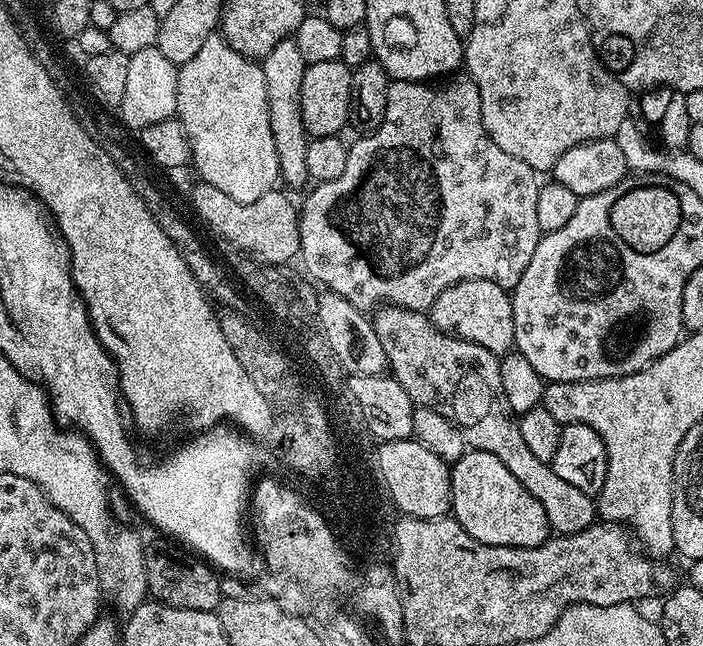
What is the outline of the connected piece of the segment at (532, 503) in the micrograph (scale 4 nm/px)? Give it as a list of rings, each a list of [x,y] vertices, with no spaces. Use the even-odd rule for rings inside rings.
[[[475,450],[465,451],[464,456],[451,465],[450,471],[452,473],[450,515],[453,520],[460,523],[462,530],[466,530],[466,534],[470,534],[470,538],[490,546],[507,548],[533,548],[548,541],[550,529],[546,510],[542,510],[542,502],[538,502],[538,498],[534,498],[534,494],[530,494],[530,490],[526,490],[526,486],[522,486],[522,482],[518,482],[518,478],[514,478],[514,474],[510,474],[510,470],[506,470],[506,466],[502,466],[502,462],[494,458],[494,454]]]

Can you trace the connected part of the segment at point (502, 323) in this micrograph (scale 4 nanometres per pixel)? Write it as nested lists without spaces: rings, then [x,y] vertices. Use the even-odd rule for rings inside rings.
[[[474,278],[458,282],[454,286],[446,286],[446,290],[442,290],[438,298],[434,298],[430,319],[439,332],[455,336],[458,340],[474,342],[497,354],[513,351],[516,343],[512,297],[509,289],[498,286],[498,282],[486,282],[482,278]]]

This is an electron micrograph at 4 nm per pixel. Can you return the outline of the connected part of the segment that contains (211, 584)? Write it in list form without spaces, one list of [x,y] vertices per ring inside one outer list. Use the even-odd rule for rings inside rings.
[[[168,538],[161,539],[154,541],[153,544],[145,543],[144,546],[144,569],[148,583],[148,596],[155,603],[174,606],[178,610],[215,612],[222,599],[217,569],[179,543]]]

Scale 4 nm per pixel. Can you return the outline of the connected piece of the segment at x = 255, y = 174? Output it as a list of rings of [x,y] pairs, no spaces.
[[[213,34],[209,40],[202,42],[202,50],[190,58],[190,62],[179,65],[180,77],[178,78],[178,102],[176,103],[176,116],[182,122],[186,134],[190,138],[192,147],[191,167],[196,167],[196,172],[203,183],[215,186],[222,190],[226,198],[234,198],[234,202],[254,202],[254,198],[262,198],[262,194],[273,191],[280,180],[280,167],[278,166],[278,150],[274,150],[274,134],[270,130],[270,110],[266,106],[266,78],[262,74],[260,64],[255,59],[238,54],[225,42],[223,35]]]

